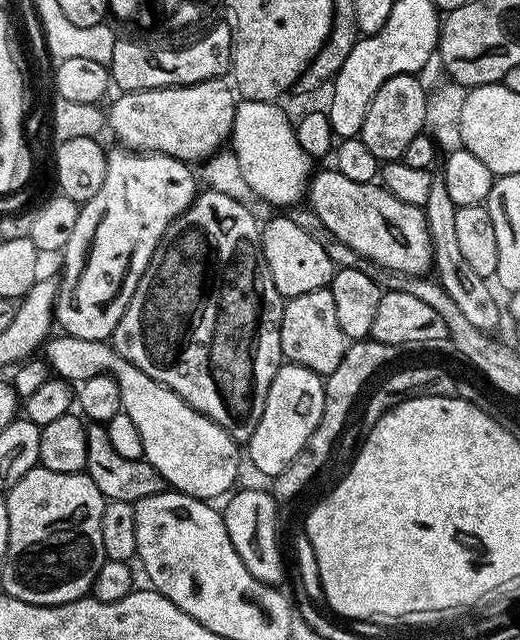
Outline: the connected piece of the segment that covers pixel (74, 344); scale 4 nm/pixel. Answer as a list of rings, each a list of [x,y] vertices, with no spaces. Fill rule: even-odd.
[[[56,334],[47,341],[47,348],[48,367],[59,379],[83,382],[104,375],[118,384],[122,411],[130,414],[142,437],[144,459],[162,474],[169,489],[209,502],[215,501],[215,496],[224,498],[233,491],[242,452],[236,449],[239,448],[237,441],[232,440],[222,426],[210,422],[210,418],[194,410],[181,396],[174,394],[174,390],[150,378],[150,374],[142,374],[138,366],[117,354],[111,343]]]

